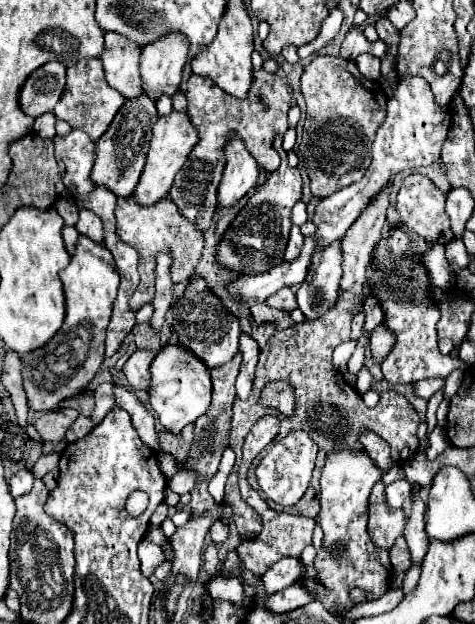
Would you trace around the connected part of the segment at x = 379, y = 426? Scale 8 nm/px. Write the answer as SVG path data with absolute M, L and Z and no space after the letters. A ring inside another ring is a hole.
M343 292L337 300L337 306L333 306L327 314L323 314L319 320L311 320L311 322L301 322L295 324L287 330L279 330L275 332L269 342L265 344L265 348L261 348L259 354L259 362L255 368L255 382L253 382L253 390L249 400L235 400L233 404L233 420L231 420L231 438L229 438L229 448L235 450L237 458L241 458L241 450L243 450L243 440L249 434L251 426L267 414L278 416L281 425L280 432L275 440L284 438L293 430L307 430L313 440L319 444L319 456L317 456L317 466L313 470L313 478L311 484L305 492L305 496L297 502L290 512L293 514L301 514L301 516L317 516L319 512L319 478L321 478L321 470L325 466L325 454L331 450L343 450L343 448L361 448L359 442L359 434L363 430L373 430L375 434L379 434L389 446L391 446L391 460L393 464L403 464L407 462L415 452L417 452L417 426L419 426L419 416L413 410L413 406L401 396L395 394L393 390L383 392L381 400L375 408L367 408L361 400L361 396L357 394L357 390L353 386L349 386L343 378L341 372L337 372L331 364L331 352L335 346L339 346L341 342L349 340L351 334L351 310L355 306L355 302L359 302L361 298L353 292ZM269 380L289 380L293 388L295 388L295 412L293 416L286 419L275 408L261 408L257 406L257 398L261 388L269 382Z

